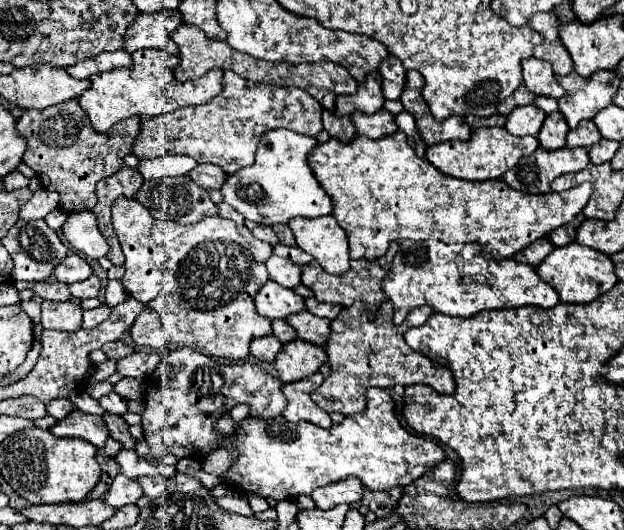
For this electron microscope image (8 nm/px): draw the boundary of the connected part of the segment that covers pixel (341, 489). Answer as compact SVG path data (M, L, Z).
M347 477L343 481L329 483L325 487L317 487L311 497L319 509L333 509L339 503L359 503L363 493L363 485L355 477Z

